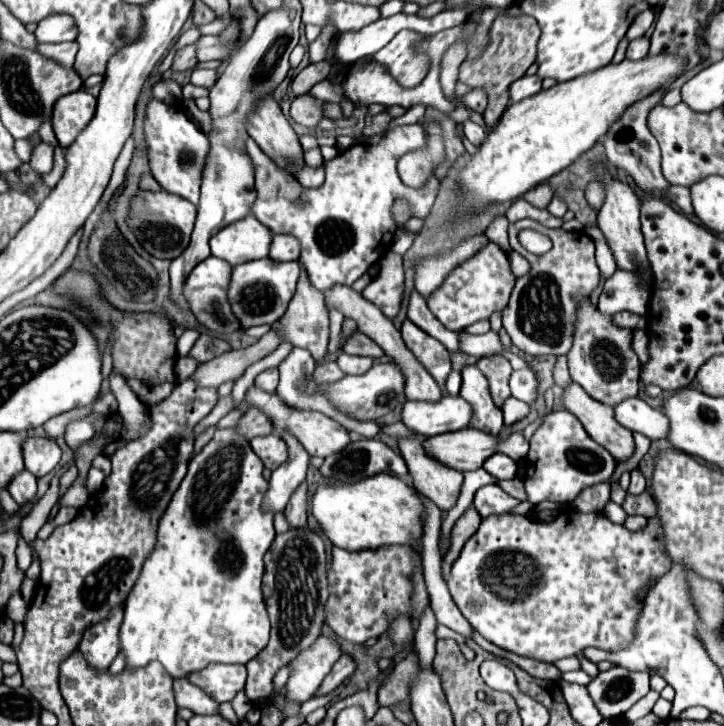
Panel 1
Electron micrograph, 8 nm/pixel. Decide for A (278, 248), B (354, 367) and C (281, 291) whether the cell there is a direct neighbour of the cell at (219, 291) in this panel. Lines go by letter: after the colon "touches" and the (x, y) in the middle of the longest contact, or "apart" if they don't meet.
A: apart
B: apart
C: touches (229, 301)

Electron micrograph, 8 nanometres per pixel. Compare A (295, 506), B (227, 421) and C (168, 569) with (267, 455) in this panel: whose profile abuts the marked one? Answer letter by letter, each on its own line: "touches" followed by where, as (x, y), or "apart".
A: apart
B: apart
C: touches (256, 454)

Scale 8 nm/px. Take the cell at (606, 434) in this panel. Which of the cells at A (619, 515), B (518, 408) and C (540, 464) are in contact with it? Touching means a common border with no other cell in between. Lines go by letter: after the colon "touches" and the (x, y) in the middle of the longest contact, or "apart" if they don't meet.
A: apart
B: apart
C: touches (589, 435)

